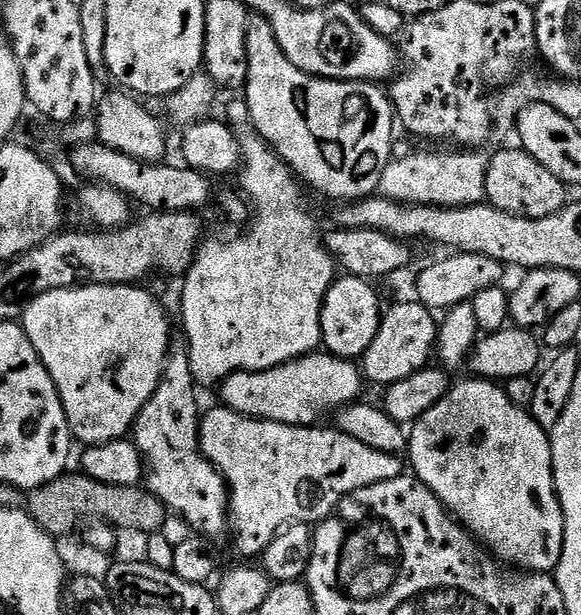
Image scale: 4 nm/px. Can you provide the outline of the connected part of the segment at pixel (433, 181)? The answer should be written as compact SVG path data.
M463 150L459 154L431 154L419 152L393 158L380 180L378 193L394 202L407 205L421 203L430 206L476 206L485 199L485 172L490 159L481 152Z

